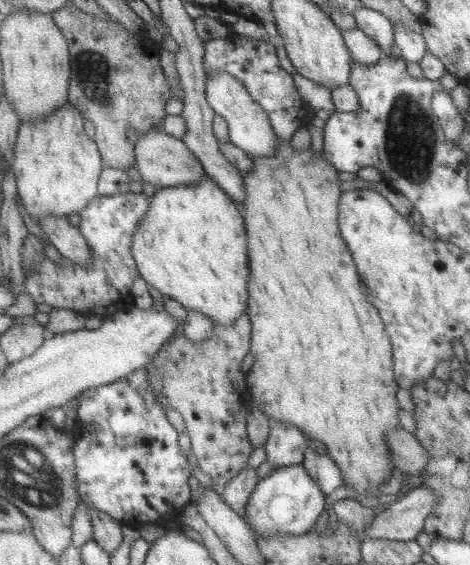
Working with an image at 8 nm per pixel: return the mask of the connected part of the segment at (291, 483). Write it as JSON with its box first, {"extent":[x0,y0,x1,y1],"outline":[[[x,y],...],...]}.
{"extent":[245,463,327,537],"outline":[[[304,463],[277,469],[271,476],[265,477],[255,490],[245,518],[258,535],[265,537],[271,537],[275,533],[305,535],[313,531],[325,514],[327,497],[324,488]]]}

